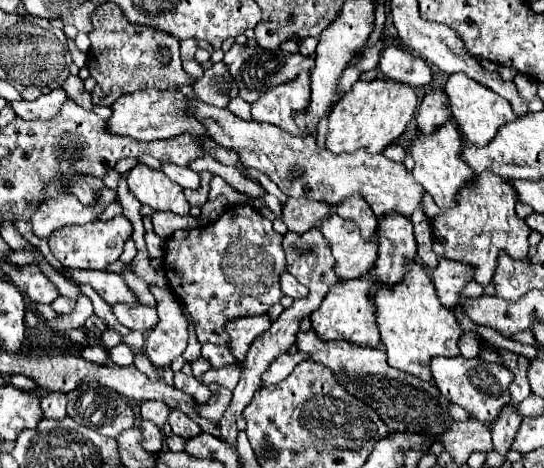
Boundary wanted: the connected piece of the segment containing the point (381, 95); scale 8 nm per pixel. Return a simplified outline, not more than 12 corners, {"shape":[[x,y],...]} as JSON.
{"shape":[[359,80],[331,110],[325,146],[381,154],[415,116],[411,86]]}

